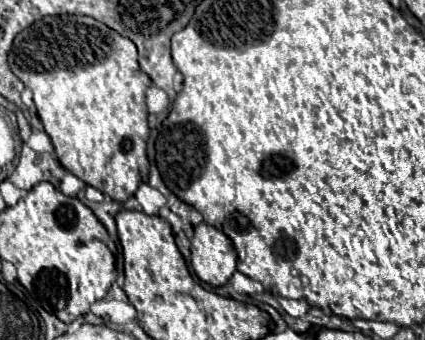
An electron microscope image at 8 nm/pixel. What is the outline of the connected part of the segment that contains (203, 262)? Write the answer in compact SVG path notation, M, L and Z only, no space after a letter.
M199 223L191 241L191 265L203 283L219 287L235 273L237 251L223 231L207 223Z

